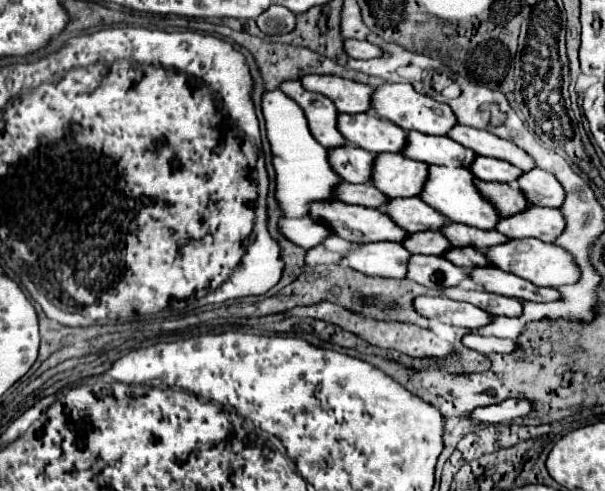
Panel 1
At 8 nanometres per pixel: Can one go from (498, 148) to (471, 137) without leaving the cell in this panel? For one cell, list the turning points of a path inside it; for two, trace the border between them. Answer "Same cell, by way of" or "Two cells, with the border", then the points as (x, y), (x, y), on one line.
Same cell, by way of (485, 141)

